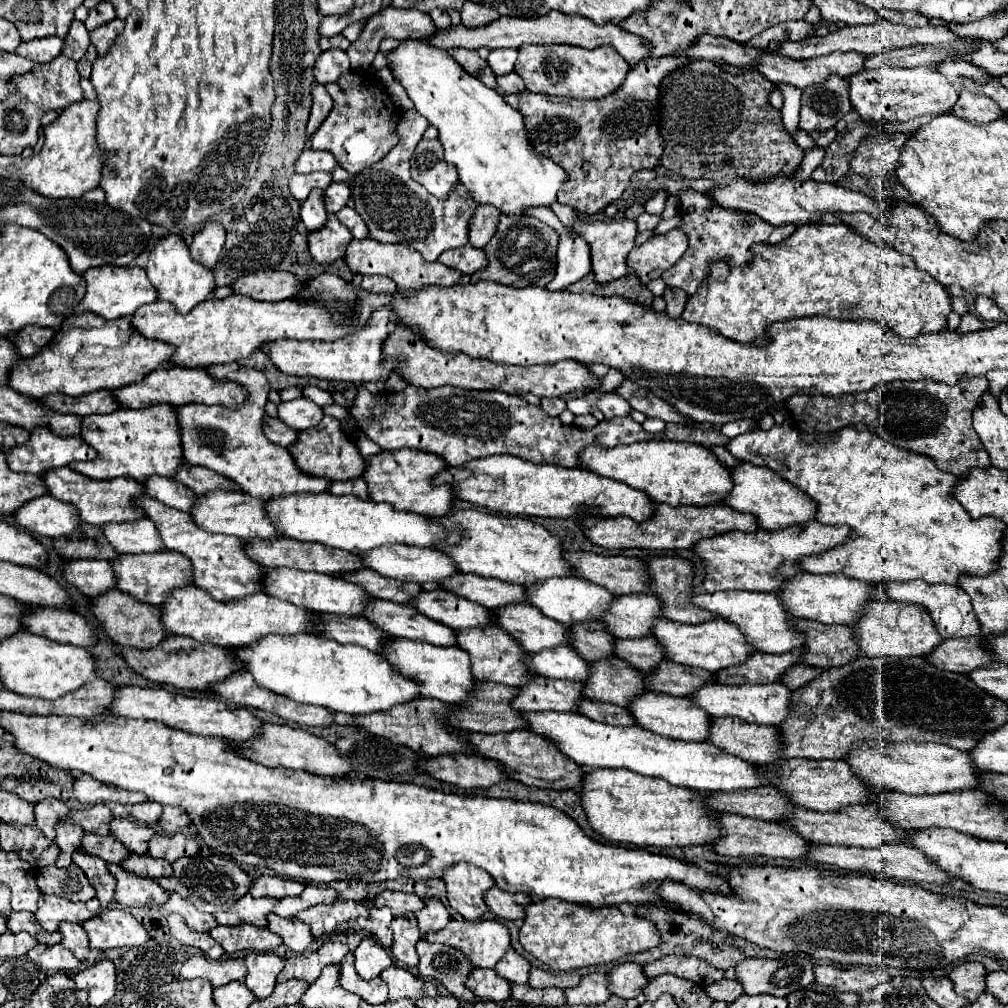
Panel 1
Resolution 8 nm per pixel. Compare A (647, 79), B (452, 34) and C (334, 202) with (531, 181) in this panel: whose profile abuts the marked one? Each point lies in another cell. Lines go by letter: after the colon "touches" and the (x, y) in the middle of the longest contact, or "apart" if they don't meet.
A: touches (536, 148)
B: touches (434, 46)
C: apart

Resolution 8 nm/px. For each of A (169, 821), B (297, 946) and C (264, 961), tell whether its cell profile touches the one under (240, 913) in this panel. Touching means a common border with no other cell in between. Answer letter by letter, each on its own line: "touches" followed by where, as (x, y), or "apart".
A: apart
B: touches (267, 919)
C: apart

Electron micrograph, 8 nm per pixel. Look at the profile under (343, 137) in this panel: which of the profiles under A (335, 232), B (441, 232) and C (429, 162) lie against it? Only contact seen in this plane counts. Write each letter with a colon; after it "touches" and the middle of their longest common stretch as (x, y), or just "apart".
A: apart
B: touches (388, 152)
C: apart

